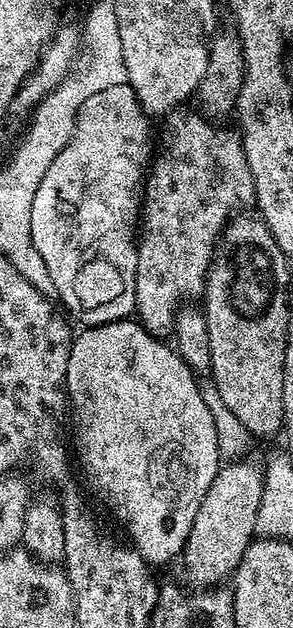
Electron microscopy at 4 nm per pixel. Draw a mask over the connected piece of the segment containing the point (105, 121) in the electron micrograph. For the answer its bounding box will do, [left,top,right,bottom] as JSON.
[31,82,152,325]

